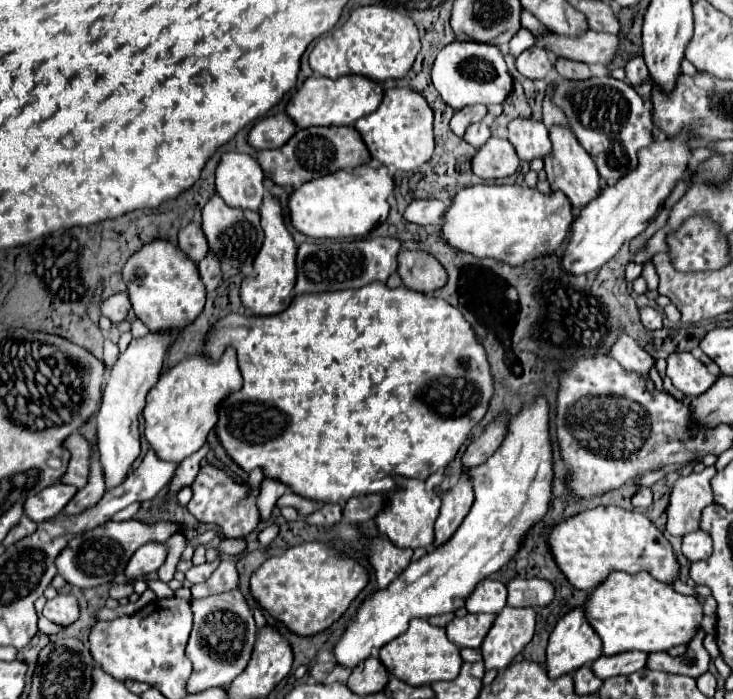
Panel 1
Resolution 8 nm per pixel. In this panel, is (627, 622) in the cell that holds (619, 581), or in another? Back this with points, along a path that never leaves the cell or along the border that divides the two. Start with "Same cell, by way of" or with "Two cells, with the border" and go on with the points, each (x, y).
Same cell, by way of (629, 618)

